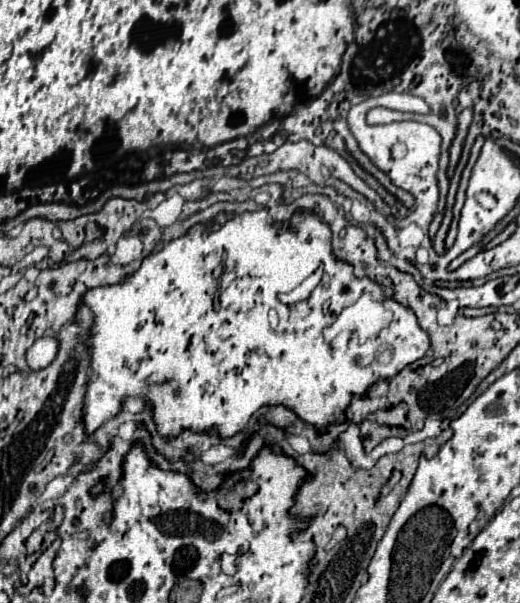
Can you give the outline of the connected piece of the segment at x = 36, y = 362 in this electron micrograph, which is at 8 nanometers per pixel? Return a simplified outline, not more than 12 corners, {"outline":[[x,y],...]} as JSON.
{"outline":[[43,336],[27,350],[31,370],[49,366],[59,350],[59,340]]}

